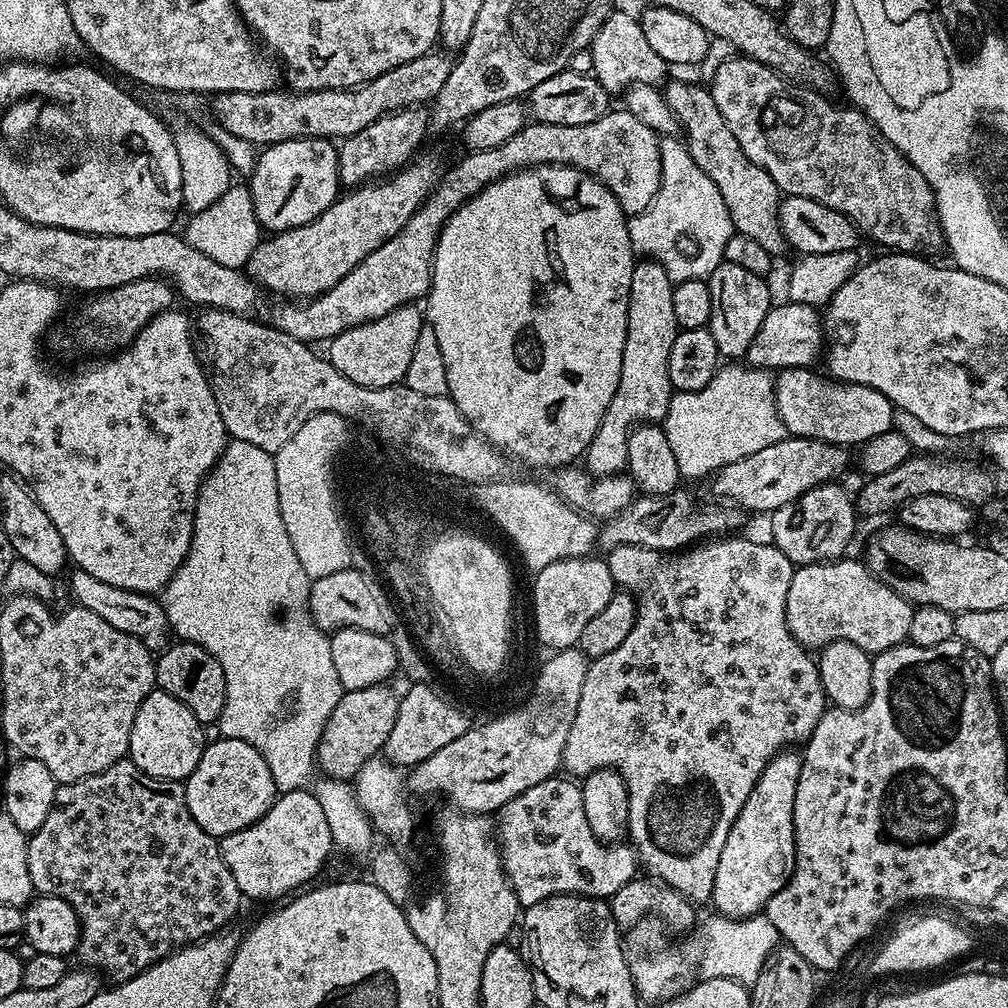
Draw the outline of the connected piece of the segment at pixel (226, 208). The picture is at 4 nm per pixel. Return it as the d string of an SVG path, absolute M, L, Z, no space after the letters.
M240 182L233 183L214 206L206 206L206 210L195 213L189 220L192 221L188 229L182 232L184 239L194 246L194 250L202 250L206 258L214 258L214 262L222 266L243 269L262 239L262 229L254 214L251 187L244 185L243 188Z

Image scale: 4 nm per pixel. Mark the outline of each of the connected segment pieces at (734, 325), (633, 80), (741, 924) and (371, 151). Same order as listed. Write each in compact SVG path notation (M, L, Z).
M725 262L713 270L708 280L712 303L708 329L714 334L714 342L718 346L721 357L743 357L748 351L750 342L754 342L754 334L758 334L758 326L762 326L762 318L766 318L774 303L768 282L765 277L750 274L750 270L737 264Z
M613 10L598 30L591 43L593 68L591 75L610 94L623 93L632 84L663 85L669 79L670 65L659 57L654 46L642 34L642 26L635 15Z
M711 914L699 925L700 928L700 960L698 956L698 972L705 980L710 978L730 978L745 986L755 984L756 979L760 977L760 972L768 963L773 952L776 951L781 943L778 930L774 930L774 922L770 922L767 915L759 914L746 917L742 920Z
M424 106L399 108L397 112L378 118L378 122L370 122L366 130L358 130L358 134L343 137L338 144L341 185L359 186L399 172L421 151L420 143L428 136L429 113L429 109Z

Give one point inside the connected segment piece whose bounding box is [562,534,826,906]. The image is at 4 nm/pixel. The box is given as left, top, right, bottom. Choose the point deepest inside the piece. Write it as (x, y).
(709, 686)

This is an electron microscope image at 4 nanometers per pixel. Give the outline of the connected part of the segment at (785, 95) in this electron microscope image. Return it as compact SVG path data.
M732 54L729 60L717 66L710 91L722 118L726 118L726 126L730 126L734 138L738 138L738 146L746 150L746 158L758 162L764 176L777 184L781 193L810 198L822 202L822 206L830 206L830 210L838 210L850 217L867 239L869 236L884 250L932 254L928 252L945 247L930 182L918 174L915 166L864 117L859 108L839 108L828 101L827 95L786 80L773 68L743 54Z

